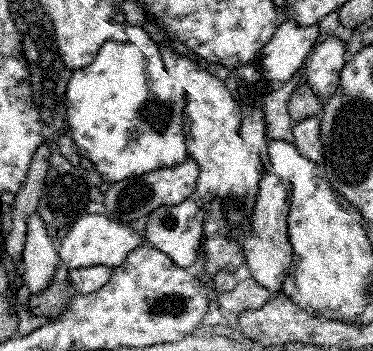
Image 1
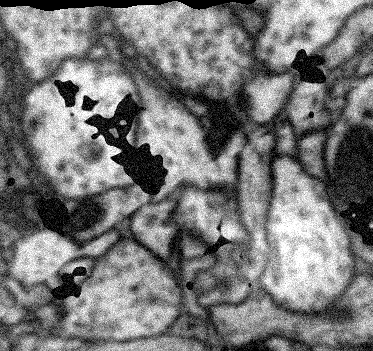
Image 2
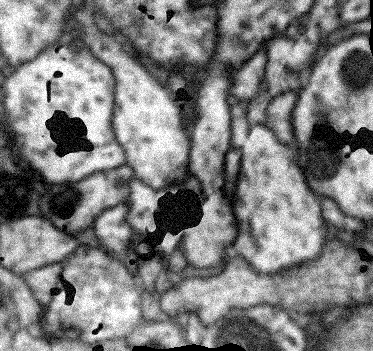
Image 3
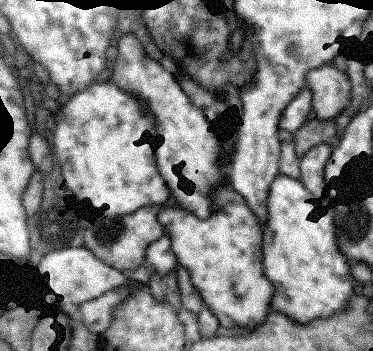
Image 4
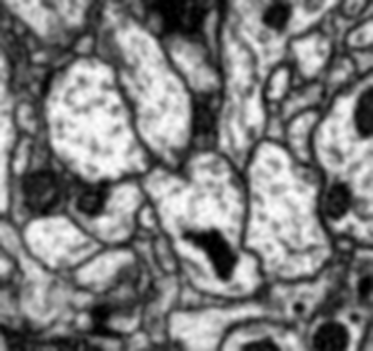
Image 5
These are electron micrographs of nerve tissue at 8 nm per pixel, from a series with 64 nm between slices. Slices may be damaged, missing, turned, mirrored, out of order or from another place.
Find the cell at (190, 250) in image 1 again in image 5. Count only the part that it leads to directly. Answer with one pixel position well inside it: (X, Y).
(147, 219)

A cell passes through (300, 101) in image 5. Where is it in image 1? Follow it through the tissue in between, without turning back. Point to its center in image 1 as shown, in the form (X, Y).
(303, 104)

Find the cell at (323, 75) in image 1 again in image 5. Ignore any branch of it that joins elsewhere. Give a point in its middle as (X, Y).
(312, 53)

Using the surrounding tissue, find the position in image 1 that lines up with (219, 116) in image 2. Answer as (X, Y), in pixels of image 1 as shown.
(239, 77)

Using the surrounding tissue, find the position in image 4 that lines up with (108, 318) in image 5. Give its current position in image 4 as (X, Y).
(123, 350)

